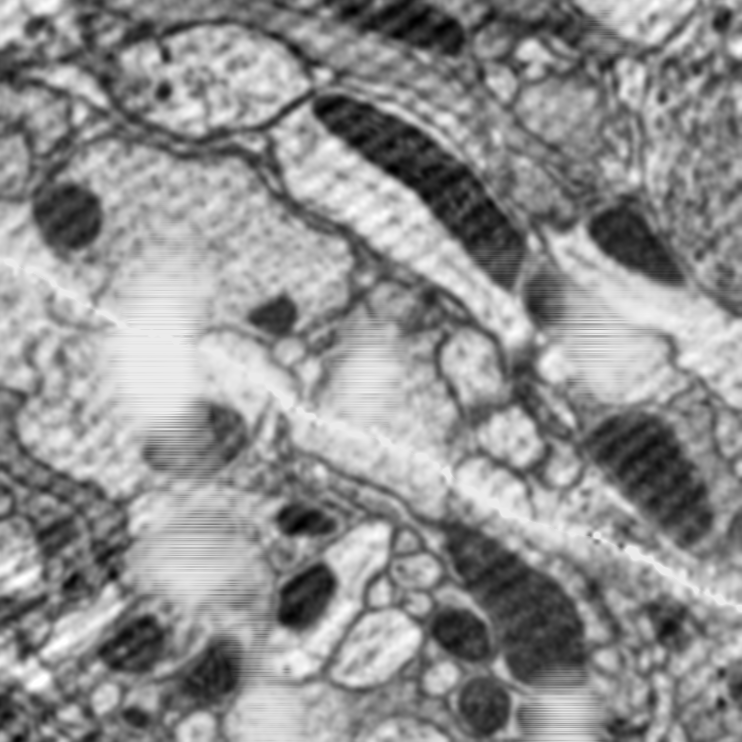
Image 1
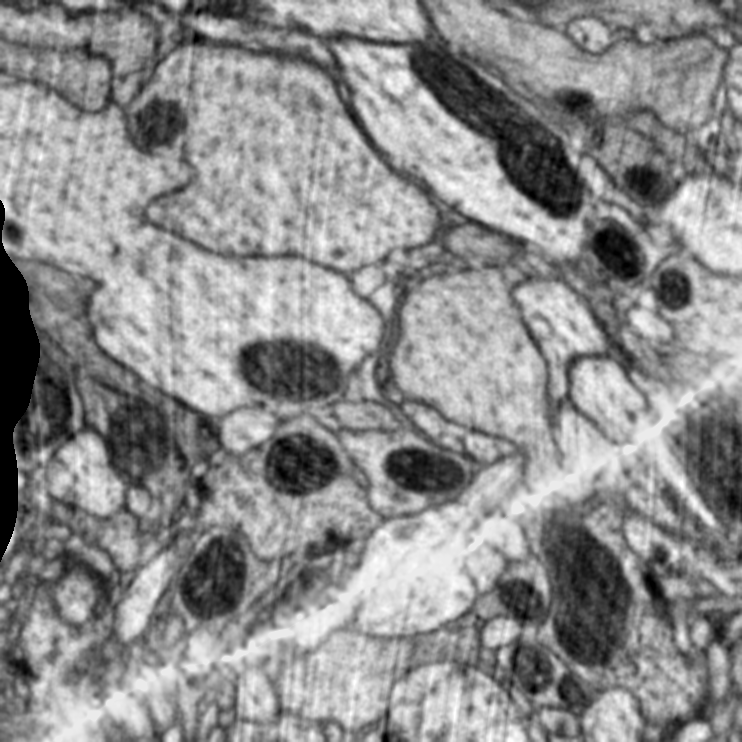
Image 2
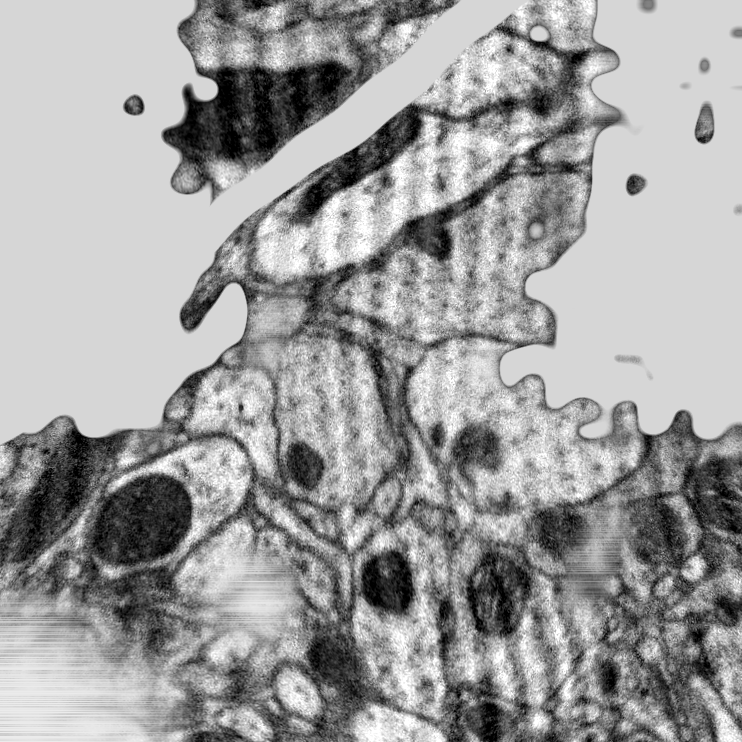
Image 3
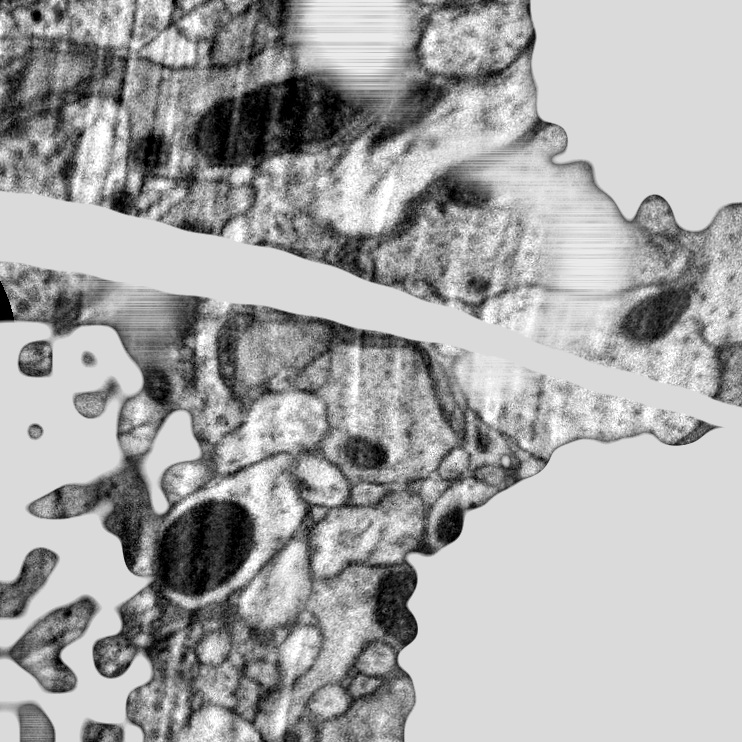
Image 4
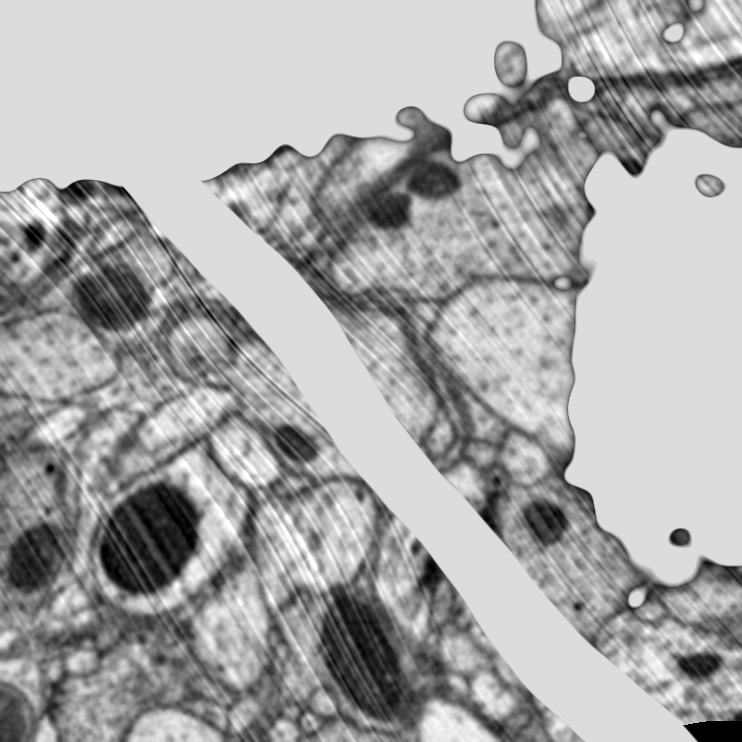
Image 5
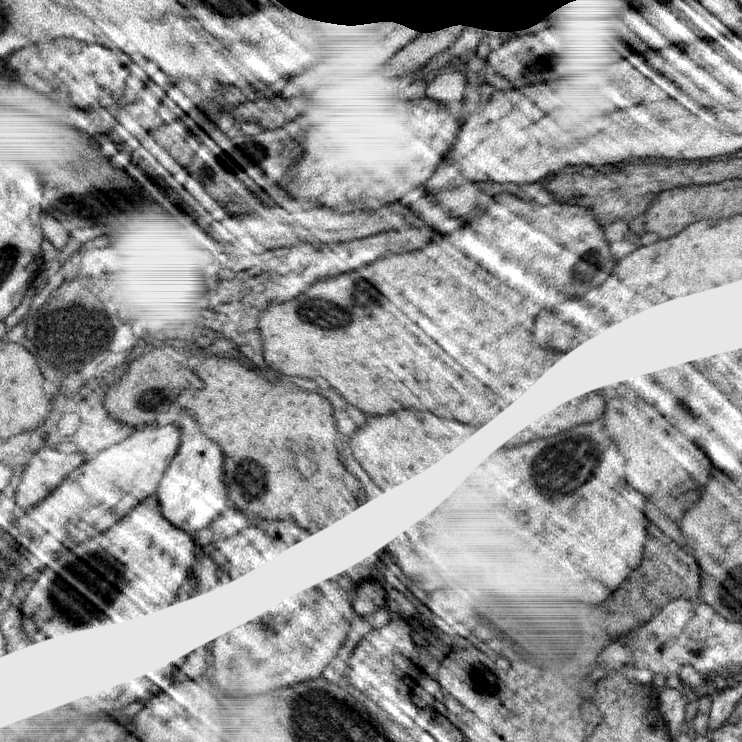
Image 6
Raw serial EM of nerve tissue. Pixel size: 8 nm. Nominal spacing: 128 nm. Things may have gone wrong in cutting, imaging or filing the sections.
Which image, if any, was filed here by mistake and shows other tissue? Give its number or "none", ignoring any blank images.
none

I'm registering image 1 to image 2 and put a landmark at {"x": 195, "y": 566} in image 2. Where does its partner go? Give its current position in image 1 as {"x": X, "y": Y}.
{"x": 106, "y": 633}

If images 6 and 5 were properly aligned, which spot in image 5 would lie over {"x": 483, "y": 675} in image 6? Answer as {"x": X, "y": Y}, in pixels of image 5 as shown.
{"x": 541, "y": 525}

